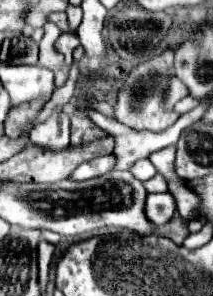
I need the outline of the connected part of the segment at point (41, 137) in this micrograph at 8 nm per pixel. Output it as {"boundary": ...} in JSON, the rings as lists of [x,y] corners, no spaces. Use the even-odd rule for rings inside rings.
{"boundary":[[[53,111],[53,115],[45,123],[35,125],[29,139],[33,145],[47,149],[47,151],[67,149],[67,145],[69,145],[69,117],[67,117],[67,113]]]}

